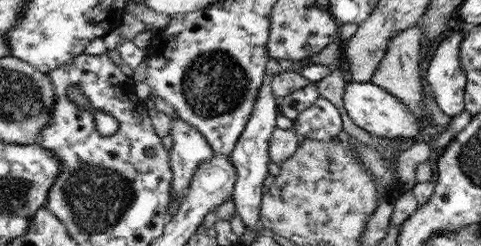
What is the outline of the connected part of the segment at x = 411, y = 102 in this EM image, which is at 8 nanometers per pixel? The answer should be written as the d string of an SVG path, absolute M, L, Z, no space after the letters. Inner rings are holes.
M420 22L394 35L389 40L386 54L379 62L379 66L376 67L375 73L370 79L371 83L383 87L383 90L393 95L395 99L399 99L400 102L403 102L415 114L415 117L420 123L422 133L426 127L434 125L425 106L424 100L426 97L423 89L426 90L427 87L422 87L424 84L424 76L423 71L419 69L423 36L424 29ZM422 93L424 93L424 95L422 95Z

